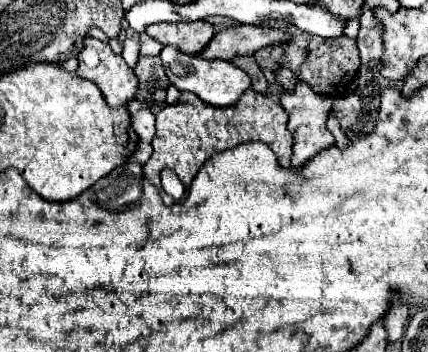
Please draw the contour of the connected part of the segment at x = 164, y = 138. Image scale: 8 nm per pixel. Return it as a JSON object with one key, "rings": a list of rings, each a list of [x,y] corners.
{"rings":[[[247,89],[243,97],[229,107],[205,105],[197,95],[181,93],[179,103],[167,105],[157,113],[157,133],[155,133],[155,139],[151,141],[153,155],[143,165],[143,175],[149,183],[153,183],[159,189],[165,205],[170,206],[175,203],[175,200],[161,189],[161,179],[159,179],[165,167],[173,169],[179,175],[185,189],[189,189],[193,177],[209,157],[247,141],[267,143],[271,151],[277,155],[279,165],[289,167],[293,135],[287,129],[287,119],[289,119],[287,111],[275,99],[255,93],[253,89]]]}

